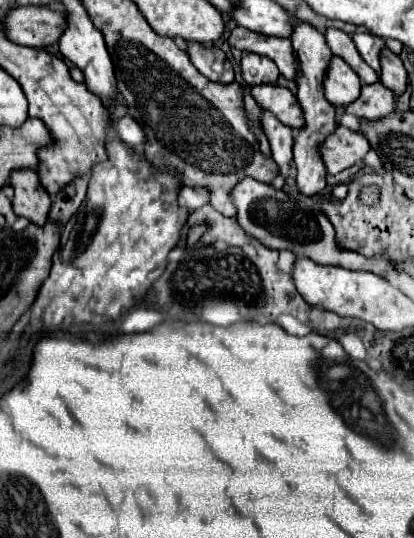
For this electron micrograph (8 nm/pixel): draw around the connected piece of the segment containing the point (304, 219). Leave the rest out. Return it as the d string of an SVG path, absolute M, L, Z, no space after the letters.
M244 178L240 186L232 190L232 200L238 208L238 222L246 230L246 234L254 236L260 240L264 246L274 248L274 250L290 250L296 256L306 256L318 264L336 264L342 268L350 270L368 270L374 274L382 274L384 270L396 268L390 260L384 256L374 256L374 258L364 258L356 252L340 250L334 240L334 228L330 220L320 212L302 206L300 202L292 200L284 190L276 190L270 184L256 182L252 178Z

